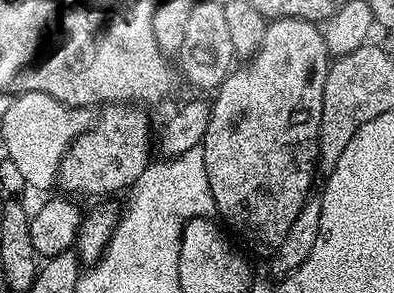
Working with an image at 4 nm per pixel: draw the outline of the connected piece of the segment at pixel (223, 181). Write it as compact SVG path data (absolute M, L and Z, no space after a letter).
M278 17L270 20L265 26L263 41L248 59L234 68L233 72L227 75L216 86L217 94L211 97L209 107L209 122L207 131L202 139L200 147L203 151L203 163L207 167L207 183L211 183L211 195L215 199L215 210L234 229L241 233L245 241L250 241L253 245L266 245L269 251L276 250L279 243L287 236L291 223L295 223L295 218L299 216L299 211L303 211L303 203L314 192L313 176L319 173L319 119L323 115L323 83L327 79L327 71L331 64L331 54L327 51L327 43L323 39L320 28L312 21L304 21L298 17Z

